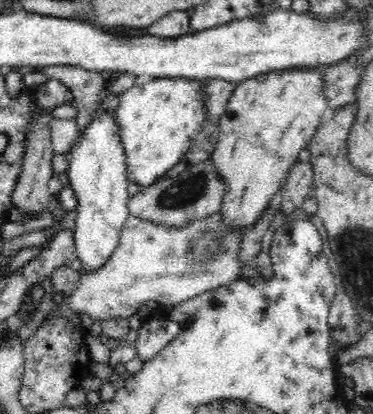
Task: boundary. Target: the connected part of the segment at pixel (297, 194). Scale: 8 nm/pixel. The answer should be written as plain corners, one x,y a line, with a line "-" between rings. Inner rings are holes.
298,161
287,173
287,181
283,183
283,187
279,191
280,210
287,215
297,211
311,195
313,187
314,177
311,162

